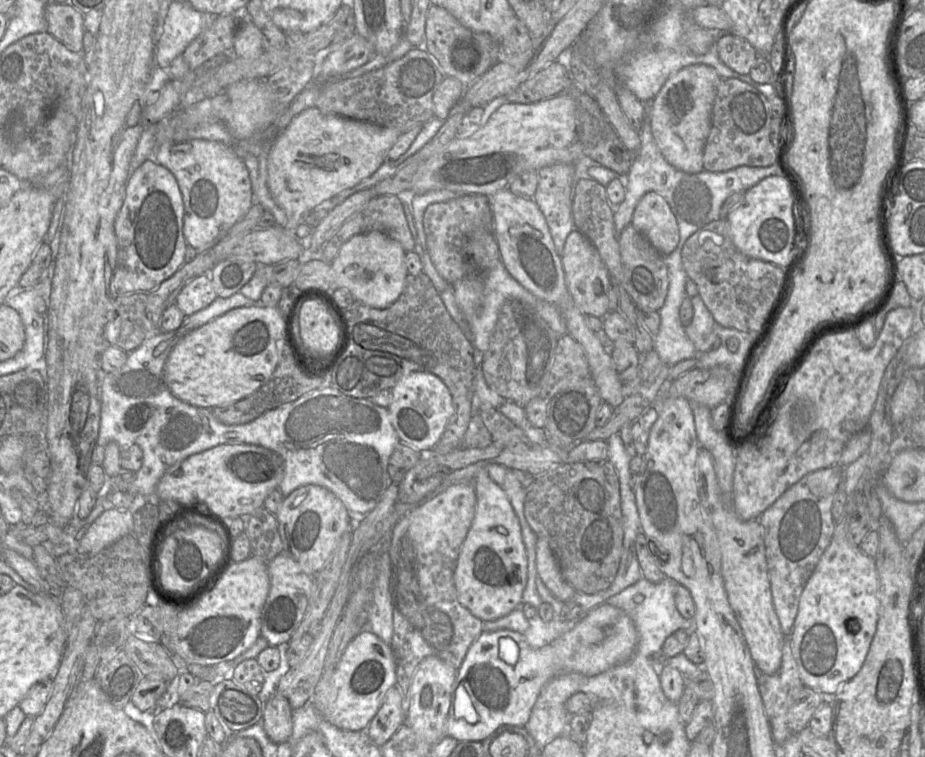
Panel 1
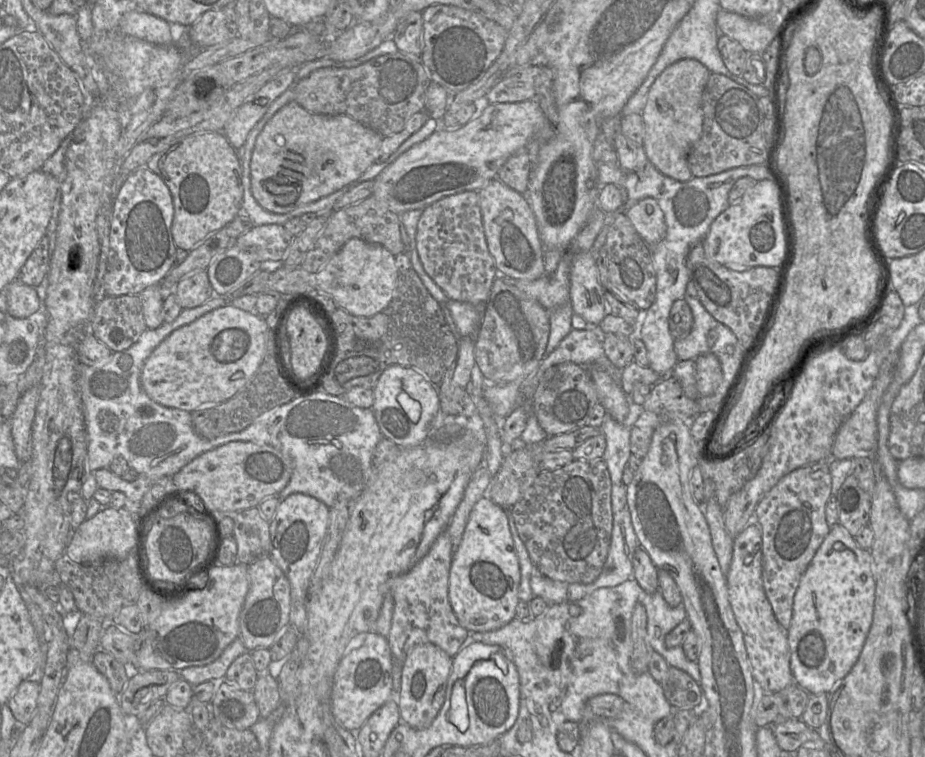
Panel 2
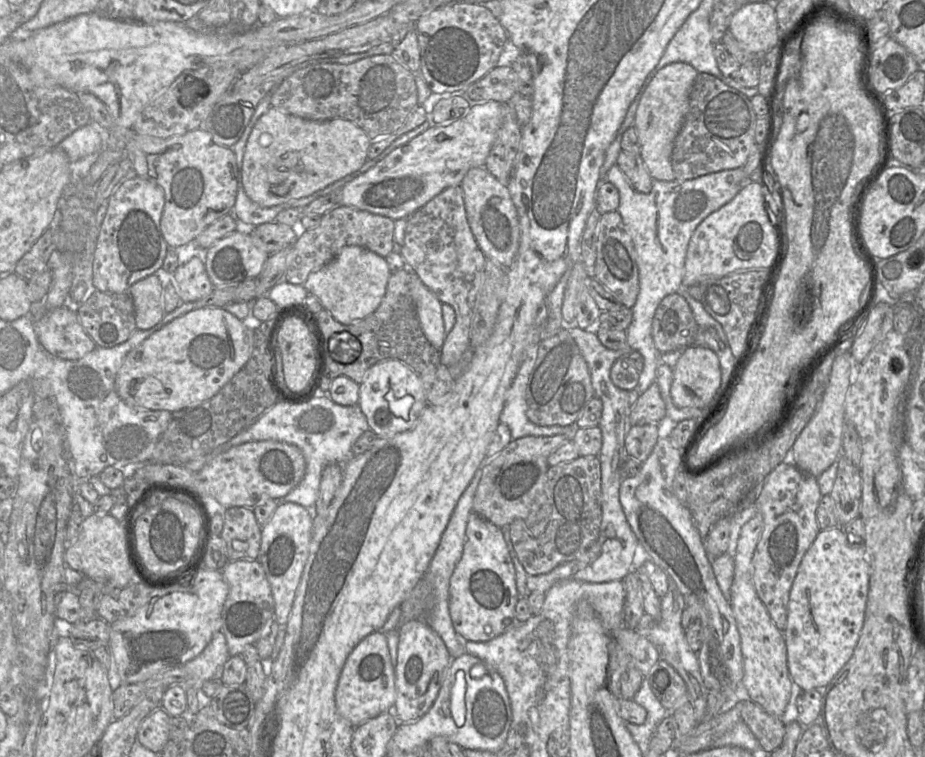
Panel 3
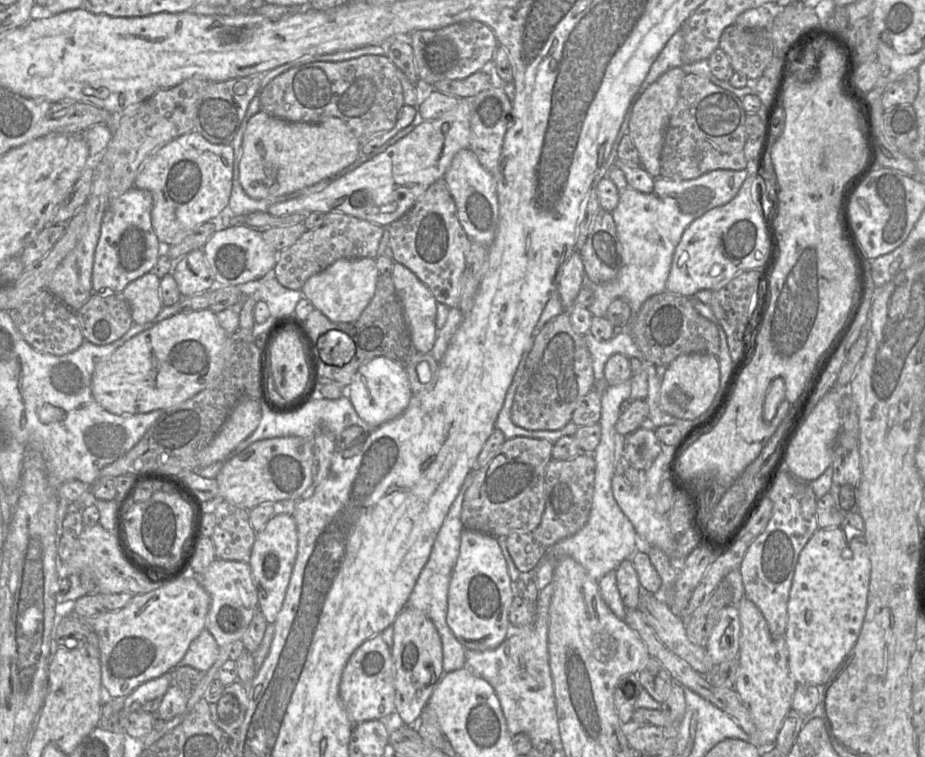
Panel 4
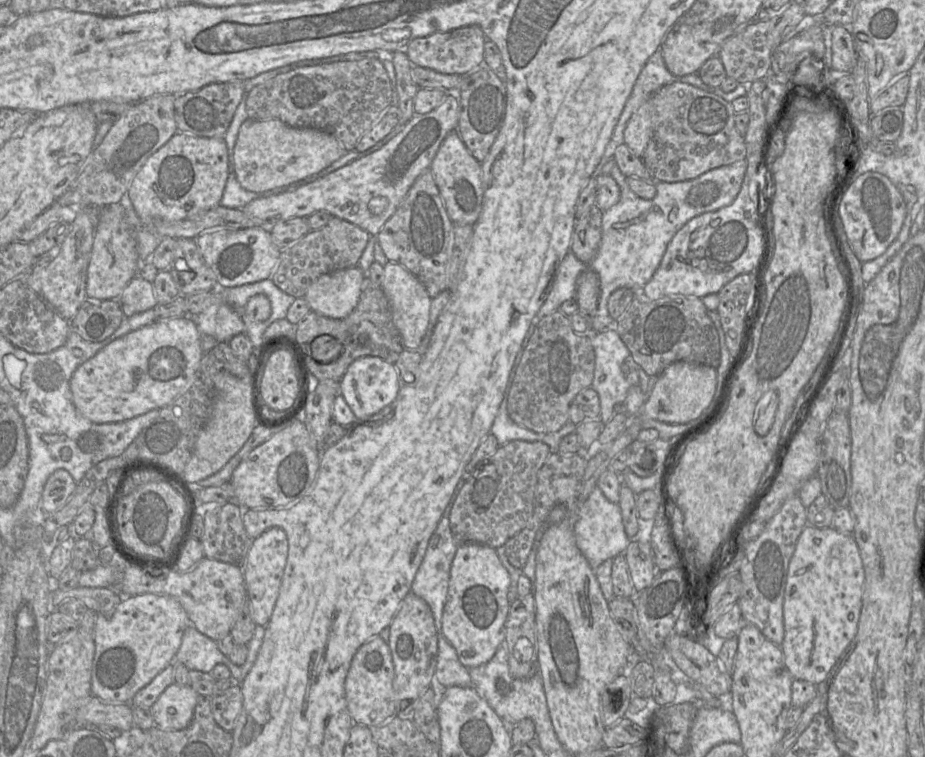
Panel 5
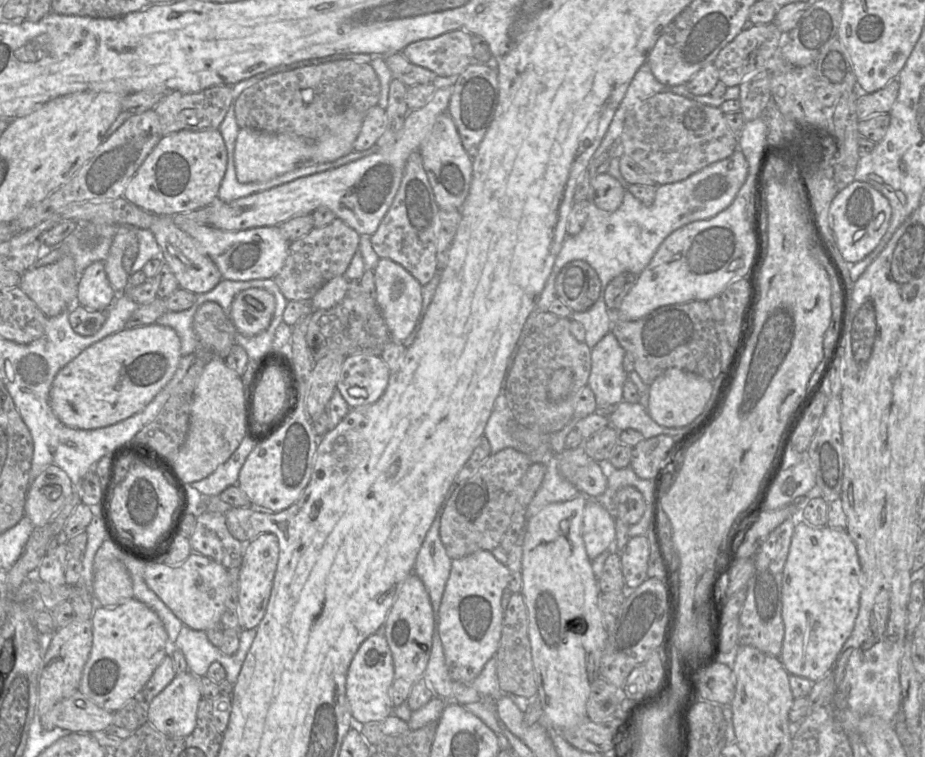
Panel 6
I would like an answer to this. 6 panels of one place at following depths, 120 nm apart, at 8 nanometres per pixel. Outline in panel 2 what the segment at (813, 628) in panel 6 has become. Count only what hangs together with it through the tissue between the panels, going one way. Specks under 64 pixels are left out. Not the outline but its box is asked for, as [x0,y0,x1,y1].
[786,523,875,694]

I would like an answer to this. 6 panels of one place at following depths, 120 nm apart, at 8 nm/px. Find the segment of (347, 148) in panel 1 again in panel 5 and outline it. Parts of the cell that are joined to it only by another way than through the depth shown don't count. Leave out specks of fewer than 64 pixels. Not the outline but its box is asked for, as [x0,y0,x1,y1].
[234,118,347,192]

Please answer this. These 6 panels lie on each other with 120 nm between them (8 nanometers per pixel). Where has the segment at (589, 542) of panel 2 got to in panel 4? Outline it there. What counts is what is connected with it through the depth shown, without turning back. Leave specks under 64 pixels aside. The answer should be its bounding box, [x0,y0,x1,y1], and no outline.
[506,453,595,573]

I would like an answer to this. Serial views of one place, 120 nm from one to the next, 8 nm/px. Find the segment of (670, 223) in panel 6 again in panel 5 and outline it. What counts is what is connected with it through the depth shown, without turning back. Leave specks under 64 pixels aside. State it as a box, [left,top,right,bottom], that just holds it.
[520,160,747,350]

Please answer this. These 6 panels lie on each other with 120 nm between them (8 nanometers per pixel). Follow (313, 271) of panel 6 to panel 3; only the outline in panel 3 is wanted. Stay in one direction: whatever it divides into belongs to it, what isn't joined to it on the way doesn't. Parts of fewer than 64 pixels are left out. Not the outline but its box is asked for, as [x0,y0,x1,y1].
[285,206,394,285]

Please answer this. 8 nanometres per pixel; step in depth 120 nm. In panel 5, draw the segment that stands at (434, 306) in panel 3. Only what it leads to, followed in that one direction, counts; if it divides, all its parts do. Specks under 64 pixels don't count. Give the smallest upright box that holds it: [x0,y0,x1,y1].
[381,261,432,349]

